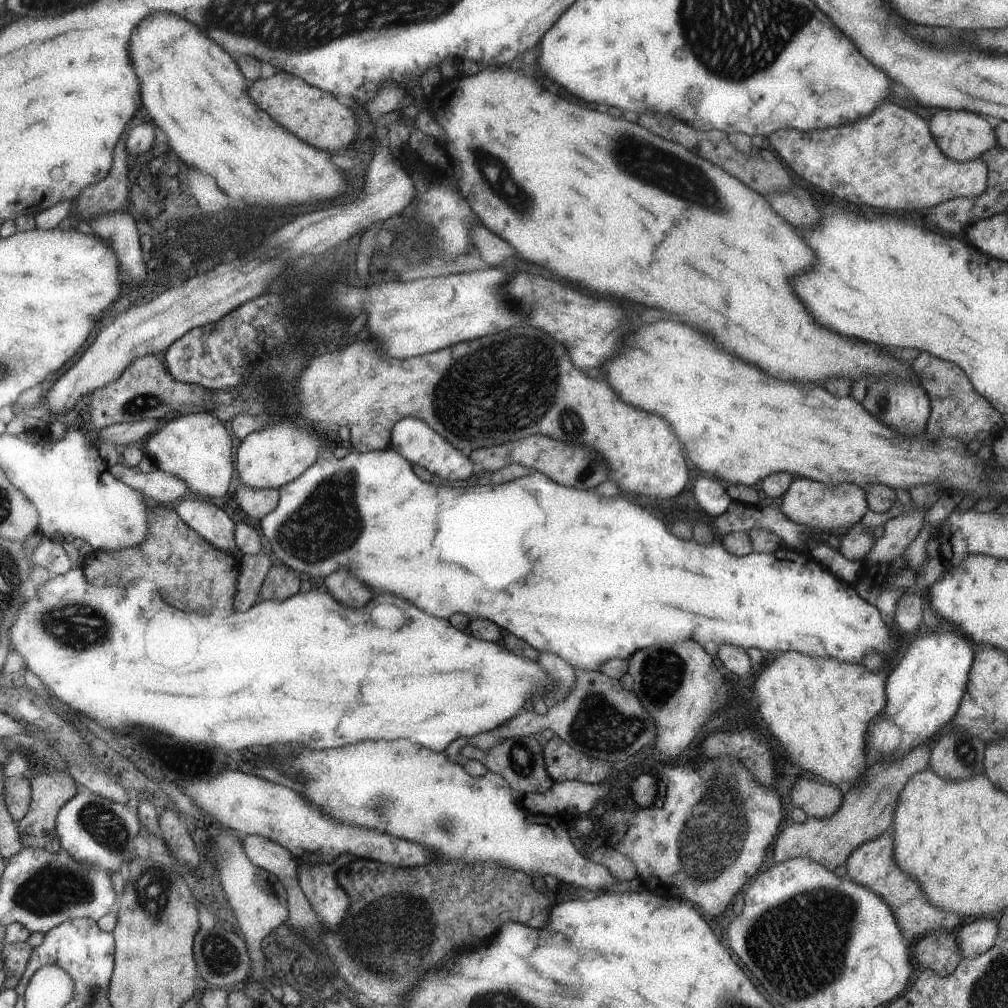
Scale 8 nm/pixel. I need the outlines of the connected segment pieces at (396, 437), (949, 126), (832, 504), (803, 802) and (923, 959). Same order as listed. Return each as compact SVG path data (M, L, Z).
M411 417L398 420L391 432L390 446L393 452L398 452L409 464L416 464L431 475L439 476L443 482L446 480L463 482L473 474L473 463L470 457L463 456L458 448L455 448L446 437L439 436L439 433L435 432L426 421Z
M939 110L929 120L931 120L931 136L935 136L935 140L939 140L938 147L951 160L961 162L977 159L983 152L989 151L990 148L997 145L998 140L993 138L991 126L981 116L975 116L975 114L969 114L969 112Z
M795 478L789 484L789 488L781 495L781 512L785 518L799 524L807 524L818 529L847 529L861 520L861 516L867 512L867 500L859 486L853 484L839 484L829 486L820 482L813 482L807 478Z
M797 778L791 786L790 800L793 807L801 809L809 818L829 818L843 800L840 787L817 780Z
M935 929L915 944L913 958L924 970L935 972L935 976L951 974L961 959L955 938L951 931Z

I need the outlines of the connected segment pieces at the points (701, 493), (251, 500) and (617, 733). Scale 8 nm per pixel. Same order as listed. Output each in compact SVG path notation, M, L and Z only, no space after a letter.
M698 478L693 484L693 496L699 508L707 515L719 516L727 510L732 498L726 493L726 485L711 478Z
M239 484L236 488L236 502L242 512L251 518L263 518L271 512L278 501L278 489L247 488Z
M574 669L577 674L575 676L574 686L567 694L567 698L562 698L561 701L552 702L548 705L548 708L543 715L539 715L533 712L528 712L523 709L523 712L519 713L519 716L515 716L514 719L507 720L506 723L499 724L497 728L492 728L491 732L479 733L469 738L459 737L451 744L451 748L447 748L447 756L453 756L457 752L461 752L463 746L475 746L479 750L491 750L493 746L501 744L505 738L518 737L518 736L536 736L542 730L551 730L554 732L554 736L559 736L561 740L566 741L567 744L572 745L579 752L583 752L586 756L591 758L597 758L597 760L607 760L607 764L613 764L614 766L624 765L624 761L633 756L637 750L641 750L645 744L654 742L655 740L655 724L649 720L649 714L647 710L643 708L638 696L635 696L634 692L626 692L621 689L620 685L615 686L617 680L609 680L609 677L603 673L595 672L583 672L583 670Z

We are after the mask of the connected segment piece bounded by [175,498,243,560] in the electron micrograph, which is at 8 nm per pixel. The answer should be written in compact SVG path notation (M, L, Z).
M187 498L177 504L175 512L213 548L223 550L241 560L243 554L238 546L233 544L233 522L223 510L219 510L212 503Z

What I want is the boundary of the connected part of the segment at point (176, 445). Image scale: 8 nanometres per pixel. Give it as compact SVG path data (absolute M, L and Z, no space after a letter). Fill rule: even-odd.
M185 414L169 420L161 430L149 434L145 448L155 468L183 480L187 491L209 499L225 496L233 476L233 442L211 414Z

